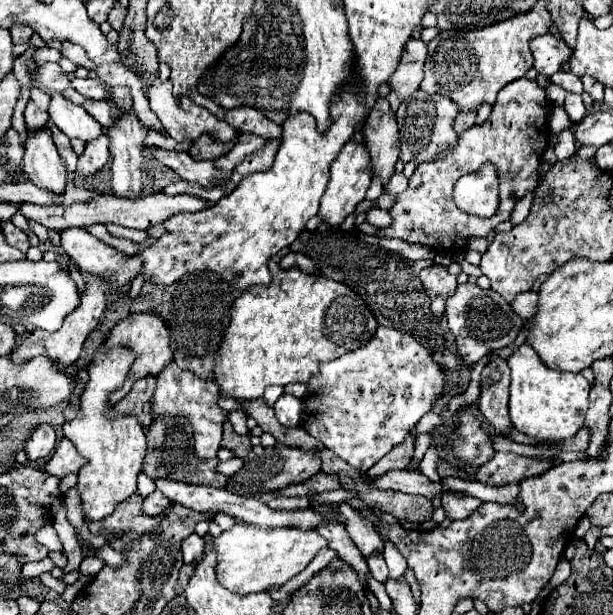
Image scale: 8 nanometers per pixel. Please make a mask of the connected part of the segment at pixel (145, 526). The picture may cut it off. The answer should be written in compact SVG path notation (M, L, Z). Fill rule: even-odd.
M135 493L125 503L117 505L115 513L109 515L107 519L103 519L99 523L95 523L95 521L85 521L85 523L89 525L93 535L99 535L101 529L105 529L105 537L109 537L113 531L127 531L127 535L123 539L113 539L113 541L109 541L109 545L115 551L129 549L141 535L153 531L161 523L161 519L163 519L161 515L159 517L143 515L141 503L143 503L143 499Z

